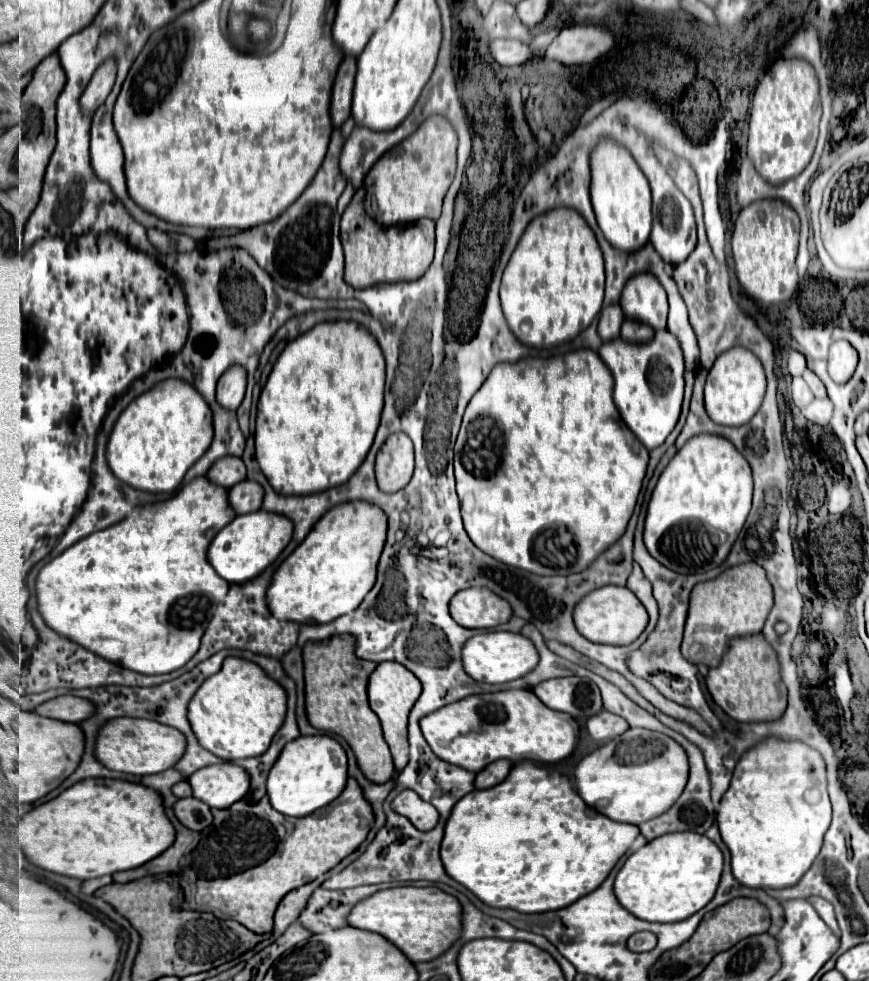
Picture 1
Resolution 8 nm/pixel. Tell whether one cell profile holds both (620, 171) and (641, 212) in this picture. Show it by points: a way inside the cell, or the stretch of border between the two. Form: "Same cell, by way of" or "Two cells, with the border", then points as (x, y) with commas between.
Same cell, by way of (634, 211)

